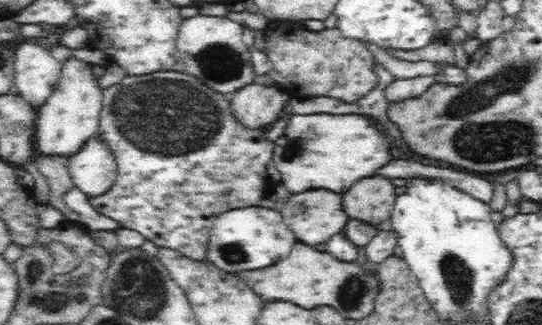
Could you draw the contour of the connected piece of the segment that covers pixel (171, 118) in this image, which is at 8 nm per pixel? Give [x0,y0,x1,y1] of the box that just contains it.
[91,70,273,260]

